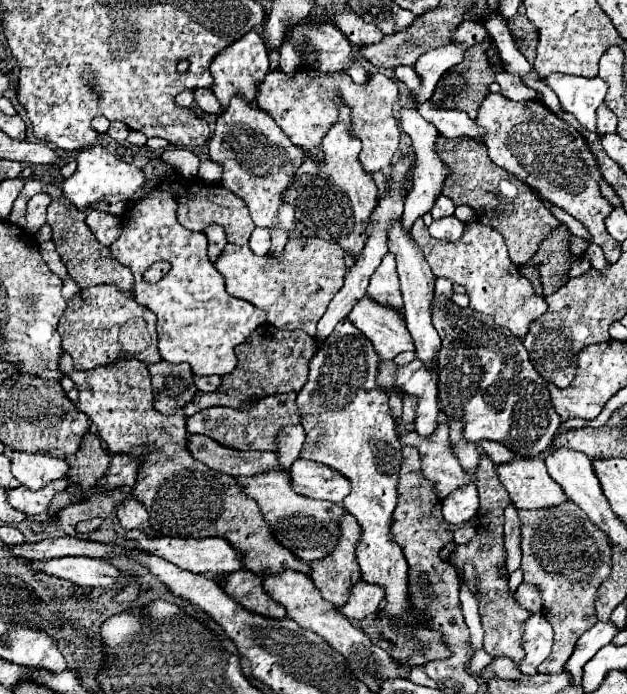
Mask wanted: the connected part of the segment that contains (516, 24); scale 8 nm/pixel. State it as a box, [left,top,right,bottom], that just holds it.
[507,3,538,65]

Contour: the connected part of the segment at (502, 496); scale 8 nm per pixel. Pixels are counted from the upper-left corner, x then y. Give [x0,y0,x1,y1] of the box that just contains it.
[449,452,529,664]

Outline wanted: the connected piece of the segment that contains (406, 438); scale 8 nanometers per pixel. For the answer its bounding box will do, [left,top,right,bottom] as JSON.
[401,424,475,498]

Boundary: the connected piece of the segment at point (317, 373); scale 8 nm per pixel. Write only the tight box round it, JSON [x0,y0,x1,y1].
[297,318,421,630]

